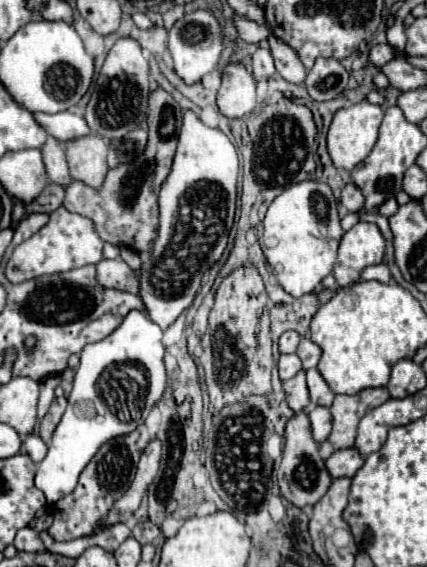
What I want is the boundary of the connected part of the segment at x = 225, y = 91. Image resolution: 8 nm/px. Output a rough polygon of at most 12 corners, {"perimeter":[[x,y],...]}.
{"perimeter":[[243,63],[223,67],[217,107],[243,117],[257,105],[255,77]]}

